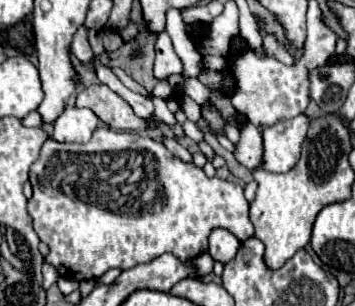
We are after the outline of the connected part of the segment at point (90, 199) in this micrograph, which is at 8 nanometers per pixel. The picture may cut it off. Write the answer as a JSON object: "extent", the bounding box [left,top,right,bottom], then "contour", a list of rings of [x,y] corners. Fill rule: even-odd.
{"extent":[29,127,253,281],"contour":[[[105,127],[105,129],[97,129],[89,143],[59,143],[55,139],[47,139],[43,143],[39,161],[35,161],[33,167],[31,167],[29,181],[33,185],[33,197],[29,199],[29,215],[33,217],[33,229],[35,229],[37,237],[43,243],[49,245],[49,253],[47,253],[45,261],[49,265],[53,265],[61,277],[67,277],[67,279],[77,279],[77,281],[99,279],[109,269],[115,269],[115,267],[117,269],[129,269],[129,267],[135,267],[137,263],[149,263],[151,259],[155,259],[157,255],[163,255],[163,253],[173,253],[181,261],[193,259],[193,255],[199,255],[201,251],[207,249],[207,235],[213,227],[223,227],[223,229],[231,231],[239,241],[245,241],[245,239],[253,237],[253,223],[249,221],[249,203],[247,203],[247,199],[243,195],[243,187],[239,183],[223,181],[223,179],[217,179],[217,177],[209,179],[203,173],[203,169],[195,167],[193,163],[183,163],[163,143],[153,141],[149,137],[141,137],[137,133],[111,131],[111,129]]]}

